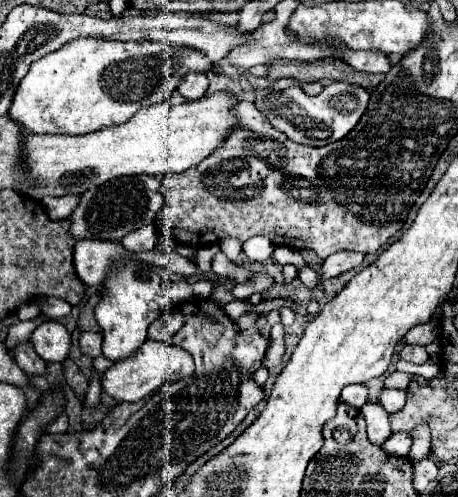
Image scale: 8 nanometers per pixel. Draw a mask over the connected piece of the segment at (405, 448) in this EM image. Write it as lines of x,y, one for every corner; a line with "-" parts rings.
395,432
387,442
385,442
385,452
389,454
407,454
411,448
411,434
409,432

